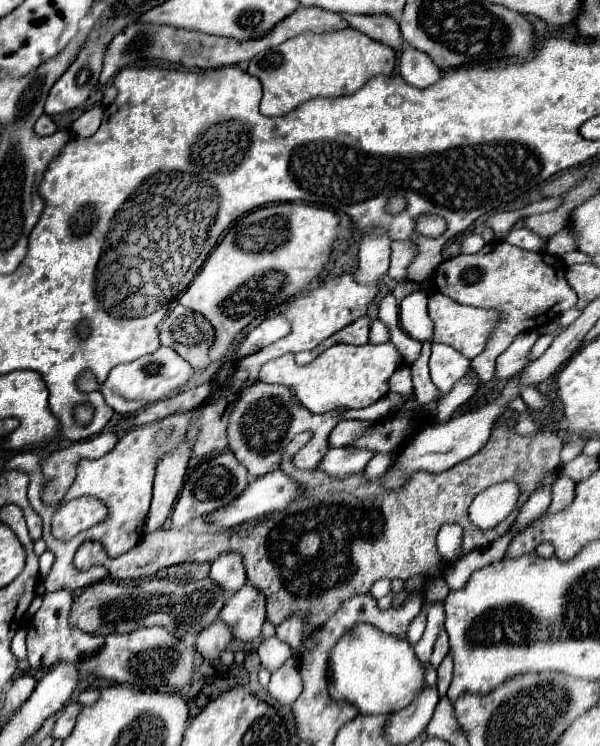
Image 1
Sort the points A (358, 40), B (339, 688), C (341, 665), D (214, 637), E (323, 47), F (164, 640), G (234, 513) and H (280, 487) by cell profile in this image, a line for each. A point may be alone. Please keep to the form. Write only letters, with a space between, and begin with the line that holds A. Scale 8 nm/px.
A E
B C
D
F
G H

